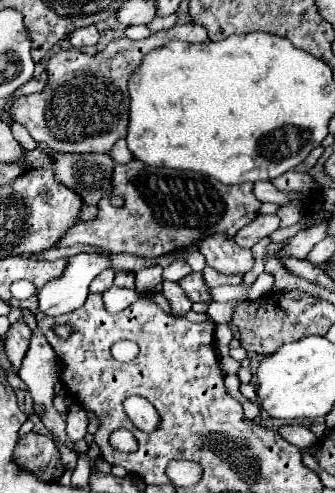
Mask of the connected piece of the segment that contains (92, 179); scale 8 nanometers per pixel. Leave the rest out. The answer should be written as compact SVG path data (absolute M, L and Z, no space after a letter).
M50 152L50 156L56 182L72 188L84 204L96 206L104 196L110 196L112 206L120 206L124 202L124 198L112 194L114 162L108 154Z

